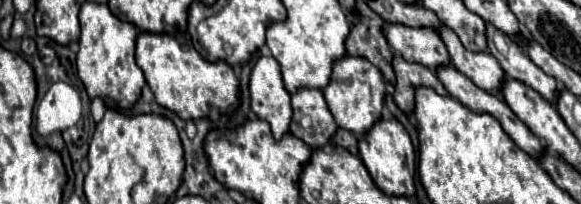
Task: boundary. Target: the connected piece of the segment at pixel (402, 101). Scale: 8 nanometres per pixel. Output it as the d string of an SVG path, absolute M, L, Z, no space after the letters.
M402 56L394 58L394 72L396 72L396 92L394 92L394 102L398 104L398 108L404 114L414 112L414 90L420 84L428 84L428 88L440 92L440 96L448 96L448 92L444 90L444 86L440 84L440 80L436 78L436 74L428 68L424 68L422 64L412 64L406 62Z

